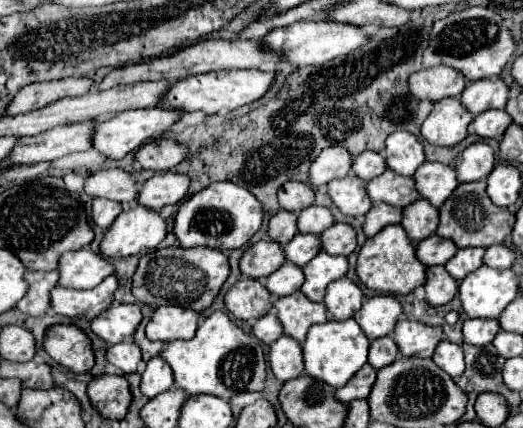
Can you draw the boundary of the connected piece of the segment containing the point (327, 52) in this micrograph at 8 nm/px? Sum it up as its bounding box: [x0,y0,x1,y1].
[264,20,370,66]

